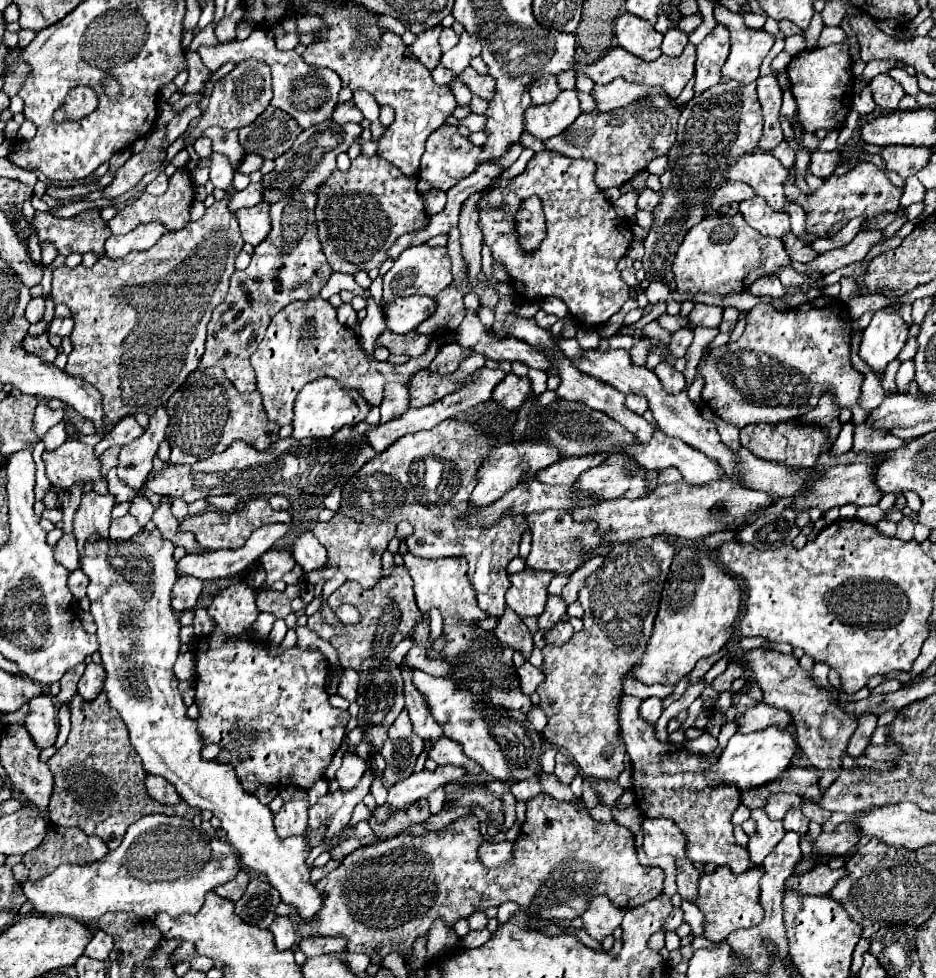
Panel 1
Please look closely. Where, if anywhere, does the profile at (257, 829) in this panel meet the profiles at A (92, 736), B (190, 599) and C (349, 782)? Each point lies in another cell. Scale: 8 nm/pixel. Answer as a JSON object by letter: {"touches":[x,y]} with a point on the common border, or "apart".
{"A":{"touches":[128,731]},"B":{"touches":[170,597]},"C":"apart"}

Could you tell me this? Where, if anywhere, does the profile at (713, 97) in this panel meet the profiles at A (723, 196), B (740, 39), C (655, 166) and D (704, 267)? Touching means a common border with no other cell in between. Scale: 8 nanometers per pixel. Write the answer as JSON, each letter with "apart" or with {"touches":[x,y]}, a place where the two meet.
{"A":{"touches":[712,193]},"B":{"touches":[741,82]},"C":{"touches":[666,167]},"D":{"touches":[686,235]}}

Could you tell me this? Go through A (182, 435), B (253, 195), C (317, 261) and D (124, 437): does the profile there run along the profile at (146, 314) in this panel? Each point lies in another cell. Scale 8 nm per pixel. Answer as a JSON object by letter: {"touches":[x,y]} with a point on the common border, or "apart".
{"A":{"touches":[181,384]},"B":{"touches":[229,202]},"C":{"touches":[211,314]},"D":{"touches":[121,419]}}

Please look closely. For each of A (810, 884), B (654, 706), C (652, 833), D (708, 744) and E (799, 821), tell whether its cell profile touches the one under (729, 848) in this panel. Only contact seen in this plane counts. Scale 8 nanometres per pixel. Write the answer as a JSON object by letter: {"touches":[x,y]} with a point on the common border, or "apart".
{"A":"apart","B":{"touches":[642,717]},"C":{"touches":[675,825]},"D":{"touches":[699,751]},"E":"apart"}

